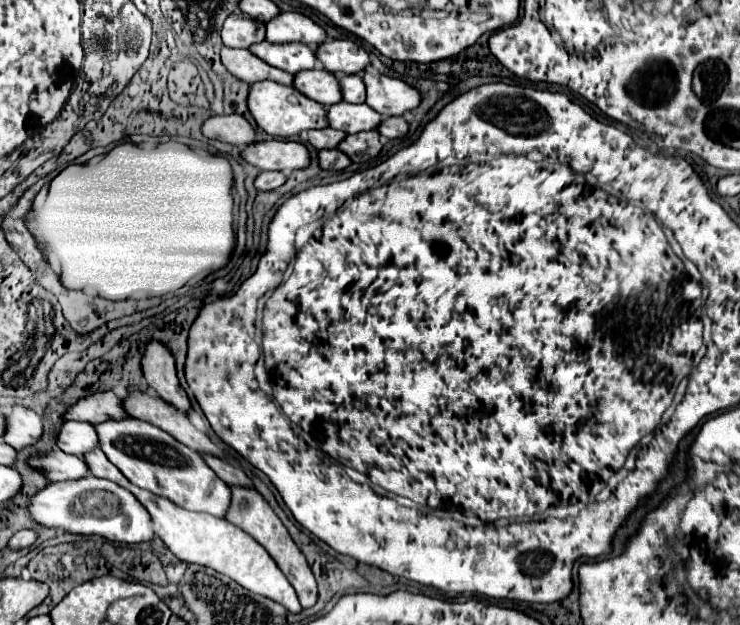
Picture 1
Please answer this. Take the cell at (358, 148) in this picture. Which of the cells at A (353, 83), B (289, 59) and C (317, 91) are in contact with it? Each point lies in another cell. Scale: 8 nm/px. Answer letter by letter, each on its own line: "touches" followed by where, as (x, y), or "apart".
A: apart
B: apart
C: apart

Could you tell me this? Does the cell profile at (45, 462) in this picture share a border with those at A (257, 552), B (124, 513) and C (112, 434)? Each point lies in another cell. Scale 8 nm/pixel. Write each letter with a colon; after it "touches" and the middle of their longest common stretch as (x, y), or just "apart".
A: touches (86, 466)
B: touches (69, 480)
C: apart

